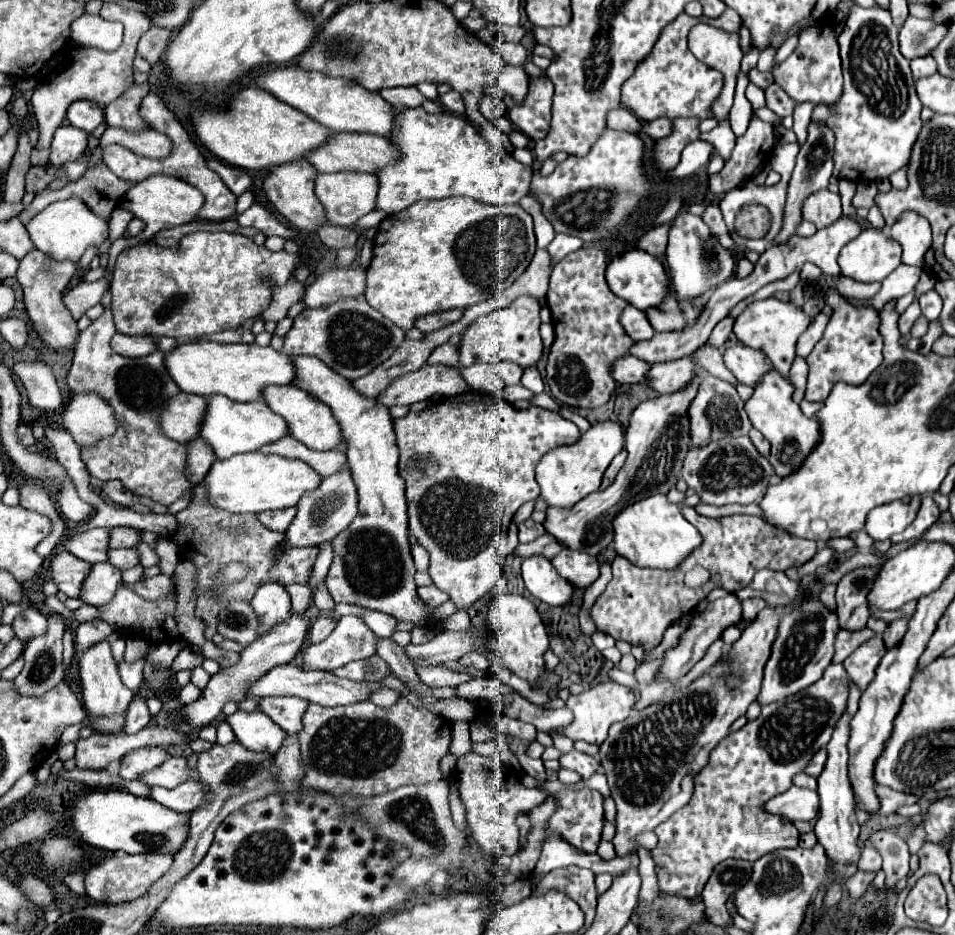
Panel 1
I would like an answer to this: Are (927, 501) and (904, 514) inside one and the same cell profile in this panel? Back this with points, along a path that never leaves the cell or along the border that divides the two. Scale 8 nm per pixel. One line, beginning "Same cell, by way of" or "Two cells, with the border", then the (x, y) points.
Two cells, with the border (891, 539), (891, 536), (904, 532), (913, 523), (913, 520), (915, 520), (916, 518), (918, 509), (920, 508), (920, 497)

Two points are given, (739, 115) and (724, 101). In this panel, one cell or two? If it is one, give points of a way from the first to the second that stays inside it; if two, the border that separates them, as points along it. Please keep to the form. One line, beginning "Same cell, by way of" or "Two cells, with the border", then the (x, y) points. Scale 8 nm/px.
Two cells, with the border (728, 119), (729, 112), (731, 111), (731, 108), (734, 104), (734, 93), (736, 90), (737, 80), (740, 71)

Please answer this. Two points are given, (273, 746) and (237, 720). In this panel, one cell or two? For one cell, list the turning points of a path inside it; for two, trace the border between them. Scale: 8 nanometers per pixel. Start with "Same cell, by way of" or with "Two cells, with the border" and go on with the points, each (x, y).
Same cell, by way of (267, 736), (248, 731)

